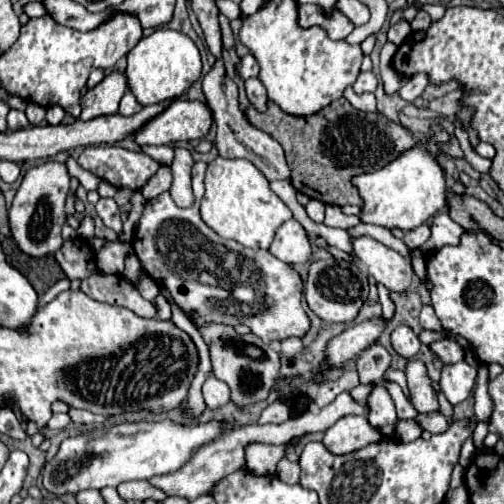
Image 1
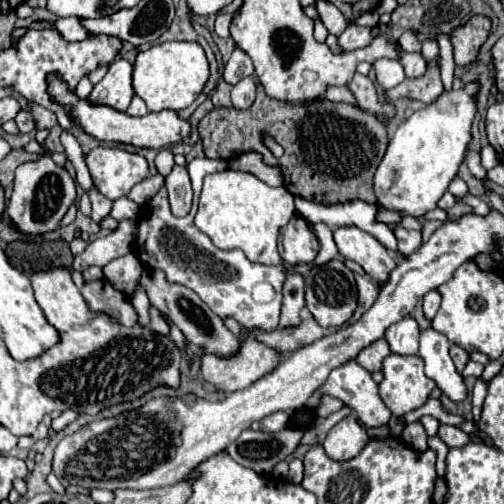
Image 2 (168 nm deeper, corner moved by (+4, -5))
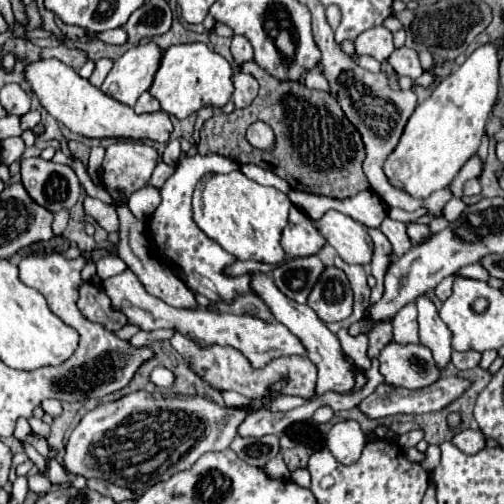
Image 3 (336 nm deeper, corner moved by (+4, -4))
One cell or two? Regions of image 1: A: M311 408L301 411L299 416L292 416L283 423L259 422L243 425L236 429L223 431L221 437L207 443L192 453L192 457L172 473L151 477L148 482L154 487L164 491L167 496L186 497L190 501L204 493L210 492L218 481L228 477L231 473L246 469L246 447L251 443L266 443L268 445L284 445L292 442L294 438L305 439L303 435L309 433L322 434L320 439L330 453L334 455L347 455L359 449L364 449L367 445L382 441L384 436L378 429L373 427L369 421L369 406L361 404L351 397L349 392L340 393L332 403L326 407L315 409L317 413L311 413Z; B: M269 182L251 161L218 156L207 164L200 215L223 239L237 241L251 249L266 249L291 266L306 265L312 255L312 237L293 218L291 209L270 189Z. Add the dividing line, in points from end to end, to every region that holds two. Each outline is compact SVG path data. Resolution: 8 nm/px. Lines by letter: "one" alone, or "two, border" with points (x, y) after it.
A: two, border (367, 416), (346, 414), (338, 418), (321, 433)
B: two, border (292, 218), (286, 220), (276, 230), (268, 249)

